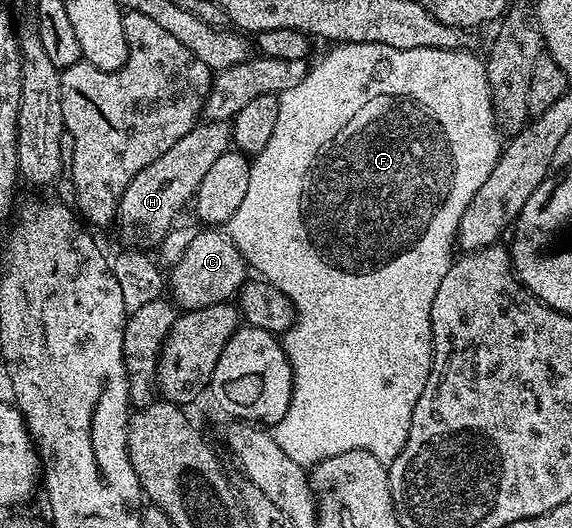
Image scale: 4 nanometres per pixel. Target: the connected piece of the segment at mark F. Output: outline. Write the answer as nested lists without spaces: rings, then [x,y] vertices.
[[[343,42],[329,49],[333,50],[327,51],[314,66],[312,63],[306,69],[305,79],[299,84],[295,84],[295,88],[286,90],[284,94],[280,95],[279,120],[275,120],[275,132],[271,132],[271,140],[267,140],[267,148],[263,148],[263,152],[257,154],[252,159],[251,181],[247,183],[247,196],[243,196],[243,201],[239,204],[235,216],[231,216],[231,220],[227,223],[229,239],[233,241],[235,248],[239,248],[239,252],[244,256],[246,263],[252,269],[254,266],[261,273],[258,275],[264,281],[275,284],[275,288],[279,288],[279,292],[287,295],[293,301],[293,307],[297,309],[296,322],[294,322],[290,330],[285,331],[283,337],[280,339],[281,347],[285,350],[285,355],[291,364],[291,372],[293,373],[291,404],[283,416],[283,420],[279,420],[272,427],[271,433],[275,444],[279,444],[279,448],[283,448],[283,452],[287,452],[287,456],[291,456],[291,460],[295,460],[295,464],[306,468],[316,466],[324,458],[339,456],[339,452],[351,452],[352,450],[366,450],[367,452],[371,452],[371,456],[375,456],[380,462],[388,464],[395,460],[395,456],[399,456],[403,444],[407,444],[407,432],[411,424],[411,412],[415,412],[415,404],[427,384],[429,373],[433,367],[431,304],[435,300],[435,292],[439,292],[439,280],[443,280],[443,276],[447,276],[447,272],[455,261],[453,250],[455,251],[459,220],[463,220],[463,214],[467,212],[467,206],[471,204],[471,198],[475,196],[475,192],[479,192],[479,188],[483,188],[483,180],[487,180],[487,176],[491,176],[491,168],[495,168],[497,157],[500,156],[503,149],[503,138],[497,129],[497,121],[493,115],[493,93],[487,80],[485,63],[480,57],[477,59],[475,55],[467,54],[469,52],[463,48],[459,50],[440,50],[439,48],[400,50],[399,48],[389,48],[387,44],[379,44],[378,42],[359,42],[356,43],[356,46],[351,42]]]

